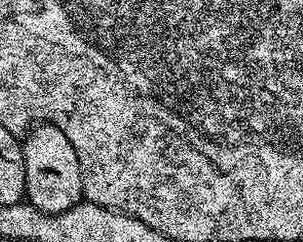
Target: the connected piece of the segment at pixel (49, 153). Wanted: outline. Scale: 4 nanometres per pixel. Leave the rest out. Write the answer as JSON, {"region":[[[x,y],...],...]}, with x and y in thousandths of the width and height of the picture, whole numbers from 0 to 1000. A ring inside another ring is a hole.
{"region":[[[116,512],[69,583],[79,636],[83,822],[135,876],[208,876],[274,822],[264,653],[238,620],[211,537],[155,512]]]}

